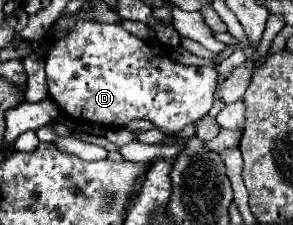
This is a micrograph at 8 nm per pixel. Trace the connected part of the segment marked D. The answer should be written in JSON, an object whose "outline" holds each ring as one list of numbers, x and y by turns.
{"outline":[[78,21,76,29,72,29,64,39,50,43,50,51,44,61,50,97,76,121,94,121,110,129,119,129,132,119,148,119,162,133,176,135,184,129,184,125,202,119,214,103,214,87,218,77,214,67,178,65,162,51,162,45,142,41,120,25]]}

